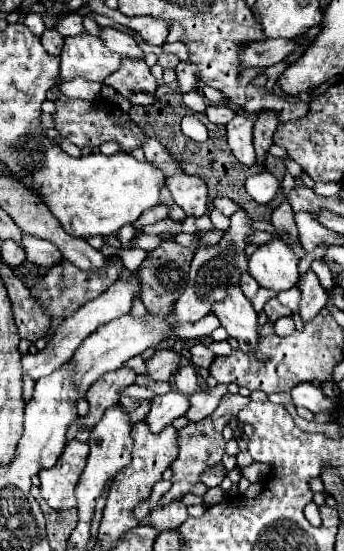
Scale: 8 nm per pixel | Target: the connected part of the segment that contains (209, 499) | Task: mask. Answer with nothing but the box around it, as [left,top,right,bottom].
[203,486,226,507]

